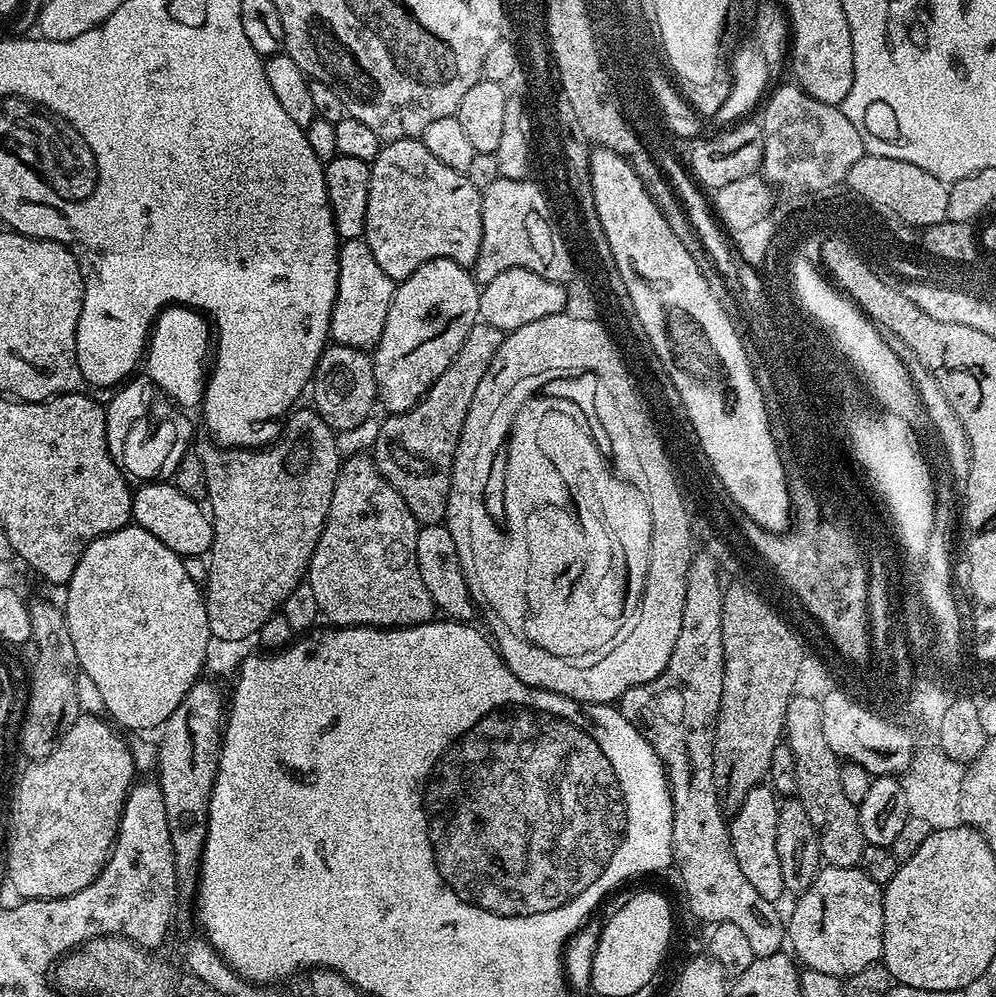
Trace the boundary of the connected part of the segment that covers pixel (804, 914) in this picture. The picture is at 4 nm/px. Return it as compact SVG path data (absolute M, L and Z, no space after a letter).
M821 867L811 886L795 900L792 917L786 920L786 940L805 969L843 978L883 957L884 893L859 867Z

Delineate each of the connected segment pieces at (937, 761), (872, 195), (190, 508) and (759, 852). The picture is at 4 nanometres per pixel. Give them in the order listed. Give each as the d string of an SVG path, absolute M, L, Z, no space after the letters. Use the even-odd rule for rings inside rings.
M933 745L923 752L914 752L912 765L908 766L902 780L909 815L926 819L935 829L956 829L968 827L968 816L964 816L964 784L972 776L972 766L976 768L977 759L970 763L955 762L944 756Z
M866 154L850 168L848 177L853 190L859 195L857 197L868 205L881 200L884 196L882 192L886 190L886 206L894 206L894 212L898 212L906 226L914 224L919 228L948 220L948 188L945 181L913 163Z
M144 482L133 491L132 520L135 527L146 530L146 534L154 534L162 546L174 550L179 556L204 556L212 547L212 521L209 513L202 507L201 501L186 498L186 494L182 494L175 483L160 483Z
M754 787L746 794L740 808L735 810L728 825L728 833L732 839L734 858L738 858L738 866L742 874L762 894L762 898L776 902L780 895L785 895L782 878L782 862L778 862L778 814L780 804L778 796L771 787Z

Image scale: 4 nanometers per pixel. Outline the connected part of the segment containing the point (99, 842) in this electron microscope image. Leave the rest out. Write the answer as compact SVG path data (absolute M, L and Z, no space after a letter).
M81 714L56 741L52 759L32 767L24 776L24 783L17 793L16 836L6 850L7 883L24 900L53 900L69 896L90 886L104 869L108 853L116 842L124 799L128 797L128 790L137 775L129 741L124 741L119 734L107 719Z

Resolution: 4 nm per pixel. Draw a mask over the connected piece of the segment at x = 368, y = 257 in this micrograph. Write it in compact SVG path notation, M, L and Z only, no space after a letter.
M364 239L343 241L338 258L338 290L328 327L331 339L347 347L375 349L386 326L386 314L390 314L396 285L397 281L390 279L386 270L378 266Z

